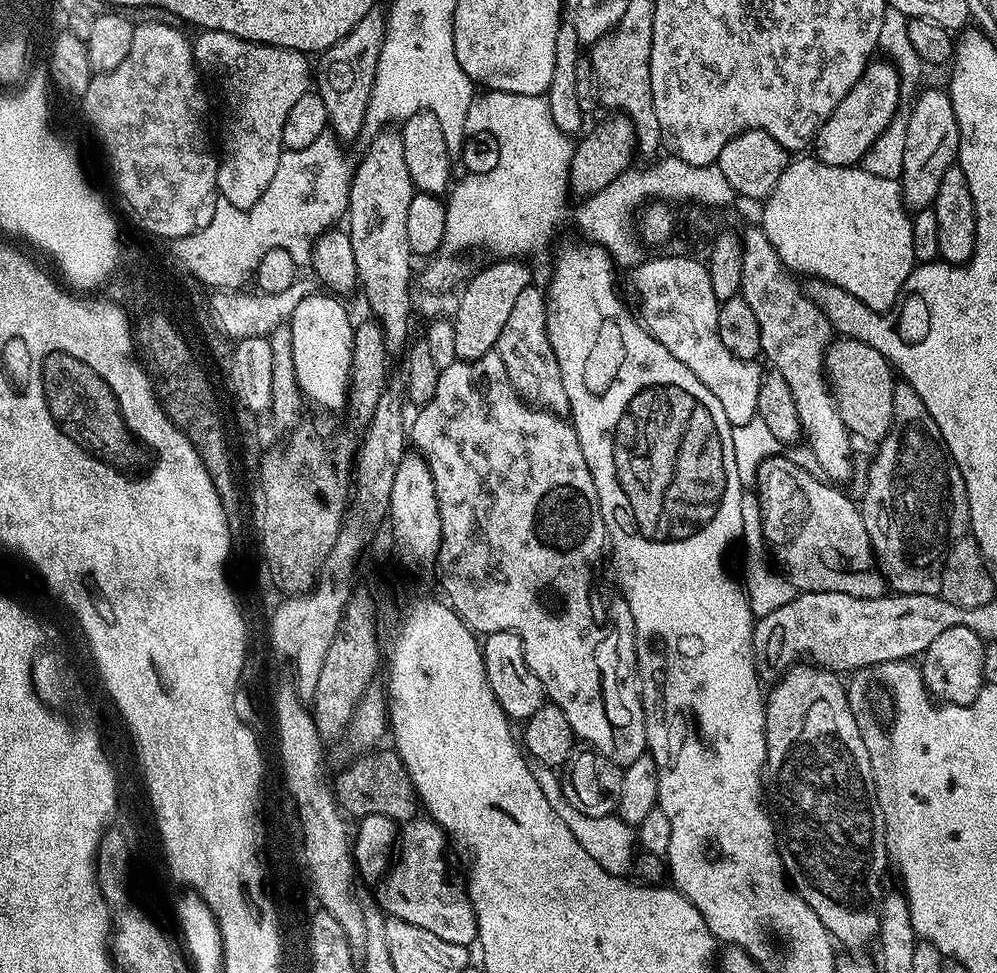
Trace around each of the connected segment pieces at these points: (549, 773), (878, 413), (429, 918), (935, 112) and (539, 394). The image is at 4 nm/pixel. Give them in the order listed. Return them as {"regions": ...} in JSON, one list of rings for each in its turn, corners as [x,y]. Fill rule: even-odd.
{"regions":[[[[540,764],[533,769],[533,772],[535,781],[541,787],[542,794],[545,795],[547,802],[553,807],[554,812],[558,814],[558,818],[561,818],[562,822],[569,827],[570,832],[581,843],[586,854],[612,876],[627,875],[631,871],[632,861],[636,857],[637,831],[614,814],[610,816],[582,814],[567,797],[563,783],[561,779],[559,782],[556,776],[557,771],[553,767]]],[[[841,337],[825,352],[825,371],[829,378],[843,424],[855,436],[873,444],[889,432],[893,420],[896,378],[891,361],[884,352],[854,338]]],[[[421,818],[421,820],[408,820],[398,832],[398,845],[400,853],[396,856],[396,865],[392,864],[387,869],[382,880],[384,886],[384,900],[382,907],[393,920],[410,922],[422,930],[430,930],[430,934],[438,934],[442,942],[454,942],[455,944],[471,945],[477,939],[476,912],[472,909],[472,903],[468,897],[468,889],[463,883],[452,880],[448,873],[448,856],[444,853],[444,847],[449,847],[450,840],[443,828],[435,824],[433,820]]],[[[943,87],[928,88],[922,92],[915,97],[913,112],[909,118],[903,173],[900,179],[904,203],[912,210],[933,205],[944,172],[955,163],[960,145],[960,131],[952,106],[952,97]]],[[[530,286],[518,294],[510,310],[510,318],[506,318],[506,326],[502,326],[502,334],[494,351],[502,358],[502,366],[506,366],[506,374],[521,400],[562,417],[569,415],[566,386],[562,386],[558,358],[548,337],[546,296],[539,287]]]]}

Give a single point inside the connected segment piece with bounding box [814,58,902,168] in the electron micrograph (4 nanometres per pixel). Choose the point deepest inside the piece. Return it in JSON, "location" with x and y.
{"location":[857,121]}

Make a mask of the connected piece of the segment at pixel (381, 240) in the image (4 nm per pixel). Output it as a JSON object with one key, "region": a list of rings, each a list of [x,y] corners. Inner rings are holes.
{"region":[[[383,130],[376,135],[373,135],[368,141],[368,153],[360,160],[360,165],[355,165],[354,171],[350,176],[350,183],[348,186],[348,208],[346,213],[346,221],[348,220],[348,225],[346,225],[346,231],[350,238],[350,242],[353,243],[354,248],[354,259],[357,262],[357,274],[359,276],[359,283],[362,285],[362,290],[364,286],[364,294],[368,298],[368,304],[372,307],[371,315],[375,317],[380,325],[380,329],[384,331],[384,341],[388,347],[389,353],[396,354],[396,352],[403,353],[405,349],[409,347],[410,337],[408,338],[408,327],[412,324],[412,284],[414,288],[414,270],[412,274],[412,263],[414,263],[414,257],[412,251],[410,250],[410,238],[406,238],[406,218],[408,217],[410,211],[410,202],[414,195],[414,185],[412,179],[410,178],[410,170],[406,170],[406,158],[404,157],[404,143],[400,137],[399,131],[393,130]]]}

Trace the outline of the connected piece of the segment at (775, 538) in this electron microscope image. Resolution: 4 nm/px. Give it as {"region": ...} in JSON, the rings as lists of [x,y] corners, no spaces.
{"region":[[[775,454],[759,465],[764,481],[758,488],[764,538],[779,571],[800,592],[837,592],[854,598],[878,598],[885,595],[886,579],[872,550],[872,539],[864,525],[864,513],[848,496],[823,484],[819,475],[811,476],[800,464]]]}

